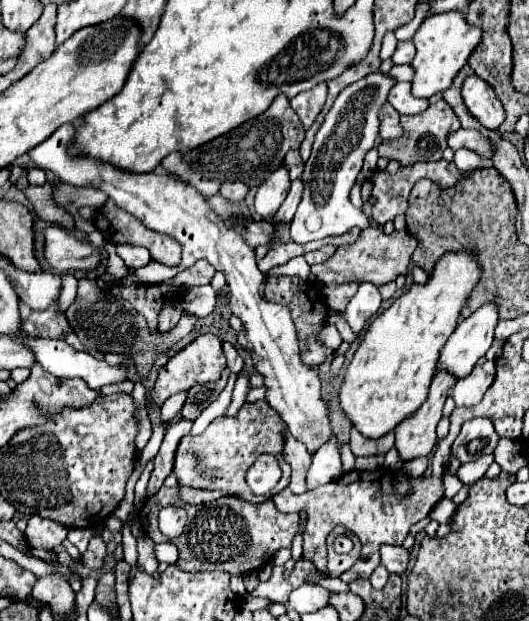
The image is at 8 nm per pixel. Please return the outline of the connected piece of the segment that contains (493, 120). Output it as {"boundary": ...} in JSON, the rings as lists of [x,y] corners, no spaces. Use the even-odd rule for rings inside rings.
{"boundary":[[[470,74],[462,86],[462,98],[464,98],[468,112],[484,128],[498,130],[498,126],[504,122],[506,112],[504,112],[500,100],[496,98],[496,92],[486,82],[482,82],[482,78]]]}

